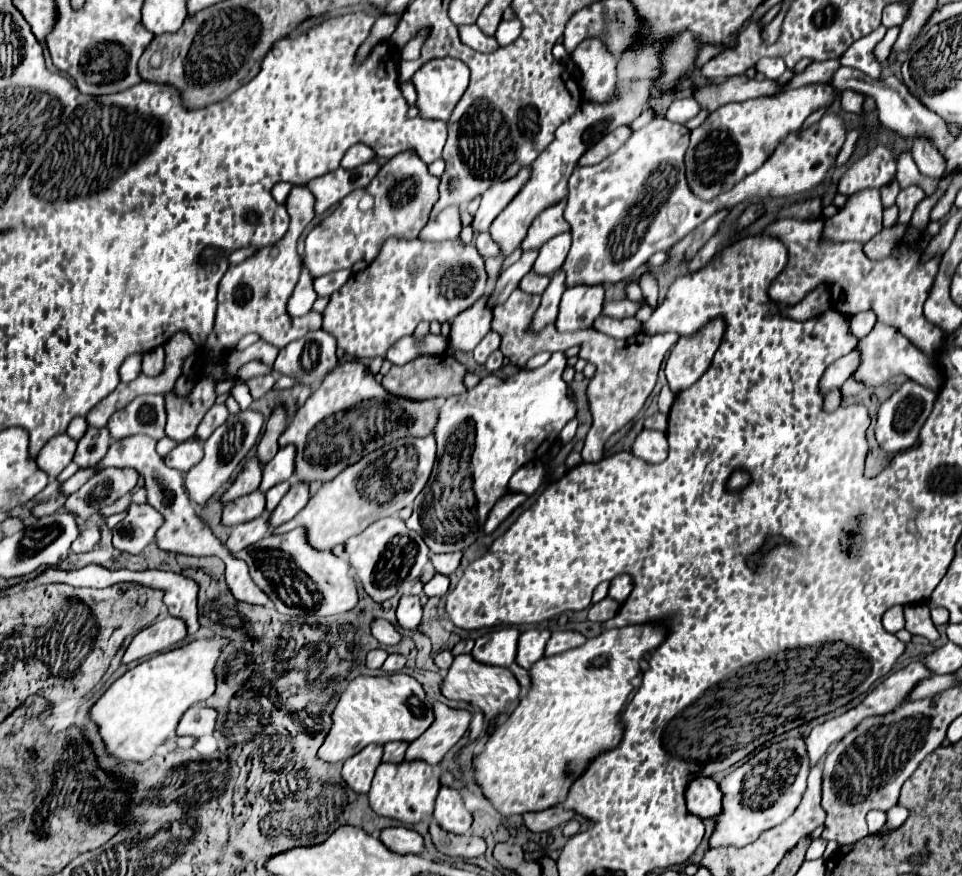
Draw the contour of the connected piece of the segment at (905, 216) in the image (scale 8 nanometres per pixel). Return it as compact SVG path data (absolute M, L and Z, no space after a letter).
M905 187L899 197L897 197L897 207L899 207L899 223L909 223L911 213L915 205L925 197L925 193L919 187Z

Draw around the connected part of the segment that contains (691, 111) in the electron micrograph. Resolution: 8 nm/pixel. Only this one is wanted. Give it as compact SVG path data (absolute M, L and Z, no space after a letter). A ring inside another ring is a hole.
M679 99L679 101L673 101L671 107L667 109L665 117L671 119L671 121L677 121L677 123L687 123L689 119L693 119L697 113L699 113L699 105L695 103L695 99Z

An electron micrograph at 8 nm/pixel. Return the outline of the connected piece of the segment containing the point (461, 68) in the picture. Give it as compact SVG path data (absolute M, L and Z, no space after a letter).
M443 57L443 59L431 59L427 63L423 63L415 75L413 75L413 85L417 89L417 105L419 105L419 113L423 117L429 119L443 119L447 121L455 103L461 99L461 95L465 93L467 85L469 85L469 67L465 63L461 63L459 59L453 57Z

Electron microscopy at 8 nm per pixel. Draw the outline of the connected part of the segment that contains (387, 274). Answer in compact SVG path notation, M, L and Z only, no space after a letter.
M389 239L383 245L379 257L361 273L355 273L337 293L331 295L327 309L323 311L323 329L337 339L347 355L355 359L385 357L387 351L405 335L411 335L421 321L451 321L463 309L471 307L485 295L487 273L483 257L473 245L463 245L459 239L443 243L427 243L421 239Z

